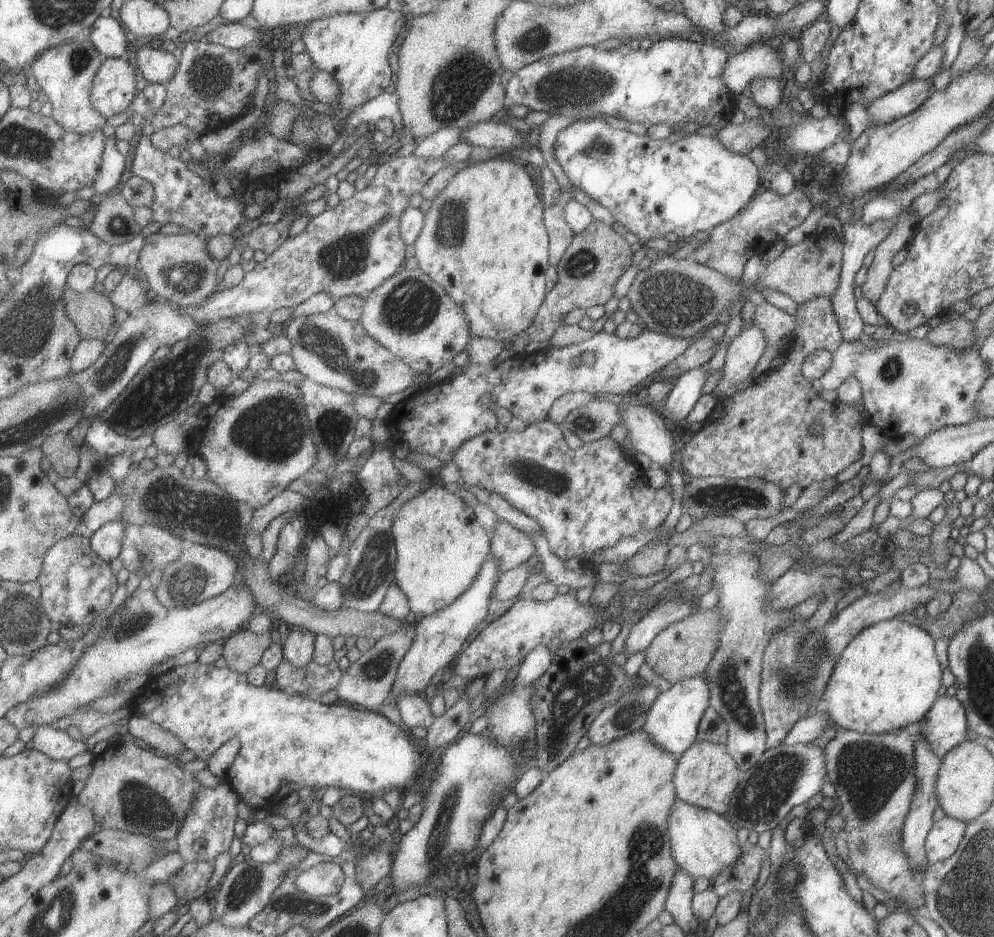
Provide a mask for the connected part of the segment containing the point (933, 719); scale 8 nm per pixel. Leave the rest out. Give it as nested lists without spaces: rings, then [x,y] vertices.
[[[943,695],[935,699],[924,714],[920,736],[939,758],[967,738],[965,711],[956,696]]]

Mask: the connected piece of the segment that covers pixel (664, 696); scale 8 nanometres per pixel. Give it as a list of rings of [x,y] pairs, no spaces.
[[[702,674],[673,683],[670,688],[659,692],[653,699],[640,730],[646,733],[657,748],[674,754],[677,758],[696,740],[697,727],[705,707],[708,706],[708,698],[709,689]]]

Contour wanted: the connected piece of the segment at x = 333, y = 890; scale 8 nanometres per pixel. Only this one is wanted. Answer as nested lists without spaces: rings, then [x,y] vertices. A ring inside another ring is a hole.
[[[336,862],[321,863],[298,876],[298,887],[310,895],[337,894],[346,881],[343,867]]]

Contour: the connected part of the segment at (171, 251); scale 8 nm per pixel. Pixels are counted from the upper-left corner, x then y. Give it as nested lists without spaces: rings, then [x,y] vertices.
[[[151,230],[147,232],[138,267],[143,270],[144,282],[153,295],[187,308],[202,304],[208,296],[218,291],[217,266],[218,262],[209,254],[206,242],[199,235],[166,235]]]

